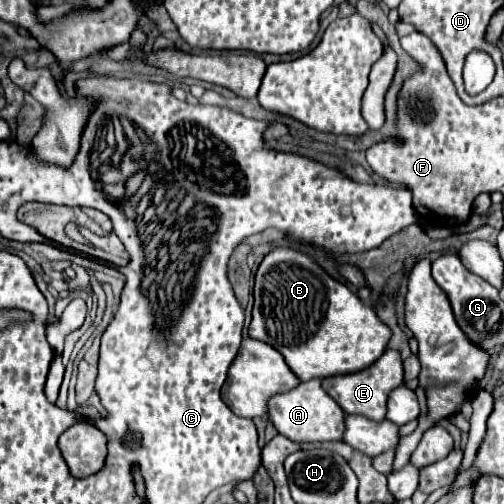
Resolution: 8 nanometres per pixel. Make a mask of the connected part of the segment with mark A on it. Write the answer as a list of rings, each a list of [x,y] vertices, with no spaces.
[[[313,378],[307,382],[299,382],[289,392],[275,394],[267,402],[269,418],[279,434],[287,436],[295,442],[327,442],[327,440],[341,440],[343,438],[343,418],[345,412],[331,400],[325,390],[321,388],[321,380]]]

